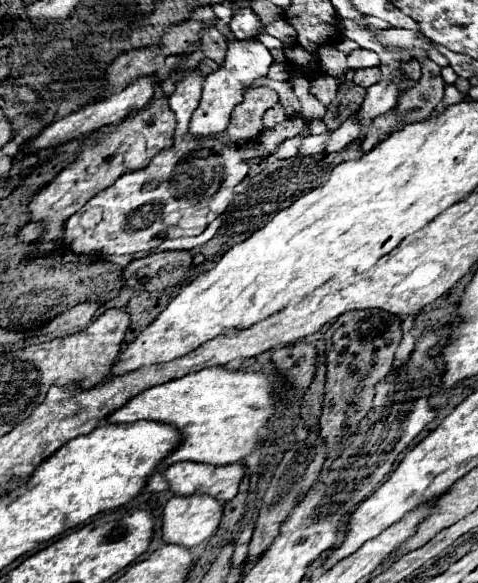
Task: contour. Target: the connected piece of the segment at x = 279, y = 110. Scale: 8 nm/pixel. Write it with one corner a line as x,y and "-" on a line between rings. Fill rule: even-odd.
277,102
273,108
269,108
267,112
267,118
269,118
269,124
279,124
283,120
287,120
287,114
285,114
285,108
281,102

